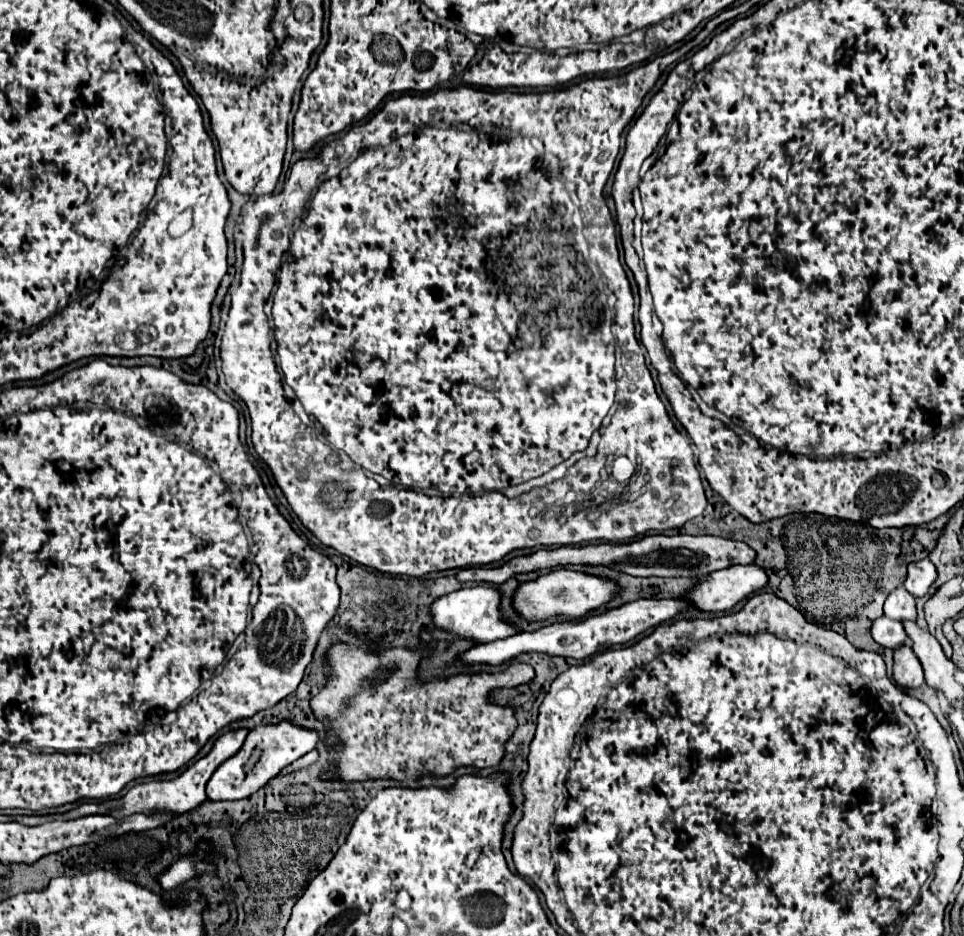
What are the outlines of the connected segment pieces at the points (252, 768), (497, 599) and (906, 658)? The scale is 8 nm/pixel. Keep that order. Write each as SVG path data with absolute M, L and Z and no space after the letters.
M283 721L279 725L261 725L253 729L247 735L247 741L243 747L225 763L219 765L219 769L213 773L213 777L207 783L207 799L209 801L235 801L235 799L247 799L253 793L257 793L261 787L267 785L269 779L277 777L279 771L305 753L313 751L317 745L317 731L295 727L289 721Z
M475 585L469 589L459 589L449 595L443 595L431 605L431 615L439 629L459 635L459 639L473 639L477 643L489 643L519 633L517 627L503 619L501 591L495 585Z
M903 643L899 649L893 653L895 667L893 667L893 679L897 685L911 689L911 687L921 687L923 685L923 667L917 659L917 655L911 651L909 643Z

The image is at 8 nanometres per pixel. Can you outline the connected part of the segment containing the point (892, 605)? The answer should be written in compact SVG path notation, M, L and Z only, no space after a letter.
M905 587L895 589L885 601L885 615L895 621L905 621L905 619L915 621L917 619L915 597Z

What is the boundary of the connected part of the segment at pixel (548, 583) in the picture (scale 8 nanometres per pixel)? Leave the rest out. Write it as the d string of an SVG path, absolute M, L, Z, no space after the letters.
M557 569L557 571L551 571L549 575L541 575L539 579L531 581L531 583L523 583L517 589L513 603L515 603L517 611L529 621L539 621L539 619L557 617L557 615L567 615L567 617L579 619L585 613L605 605L617 593L619 593L619 587L609 579L591 577L591 575L585 575L579 571L571 571L571 569Z

